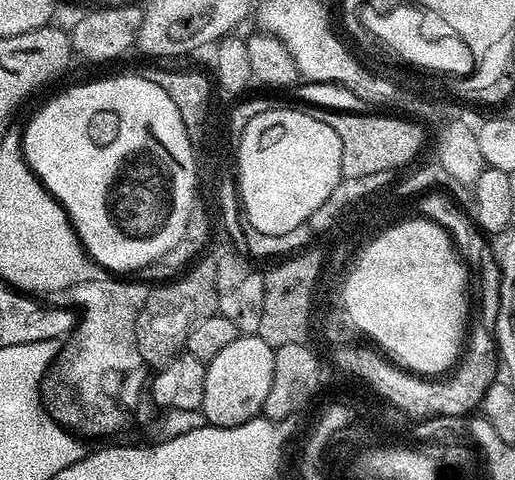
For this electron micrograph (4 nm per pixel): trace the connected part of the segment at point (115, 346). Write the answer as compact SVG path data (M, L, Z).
M106 271L94 281L80 283L78 287L58 287L50 293L43 293L39 298L57 307L84 309L84 317L82 313L72 332L61 344L60 353L52 362L42 382L43 392L51 393L48 405L52 418L81 439L112 435L128 421L127 415L120 413L120 401L114 395L116 382L110 377L110 363L114 363L116 369L120 367L124 374L126 367L133 371L141 368L142 362L132 359L139 357L135 342L135 325L149 290L147 284L137 283L132 279L121 279Z

